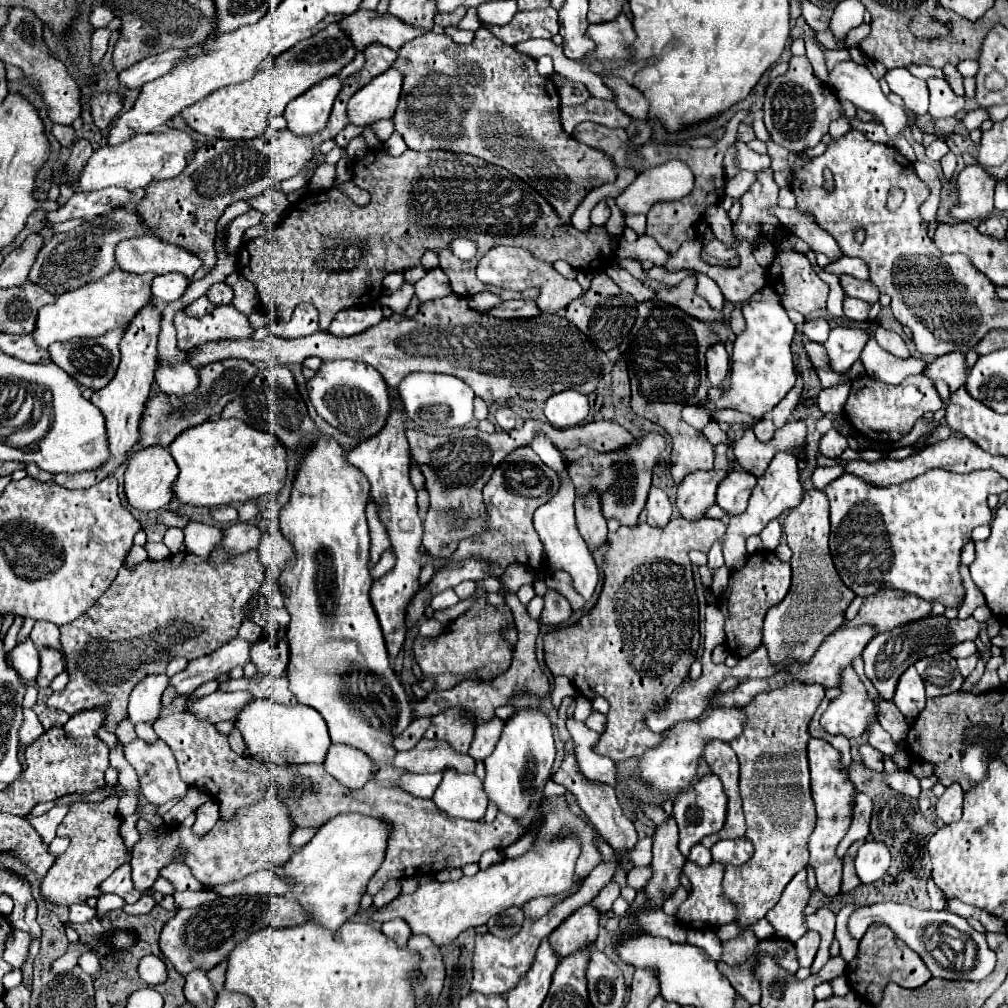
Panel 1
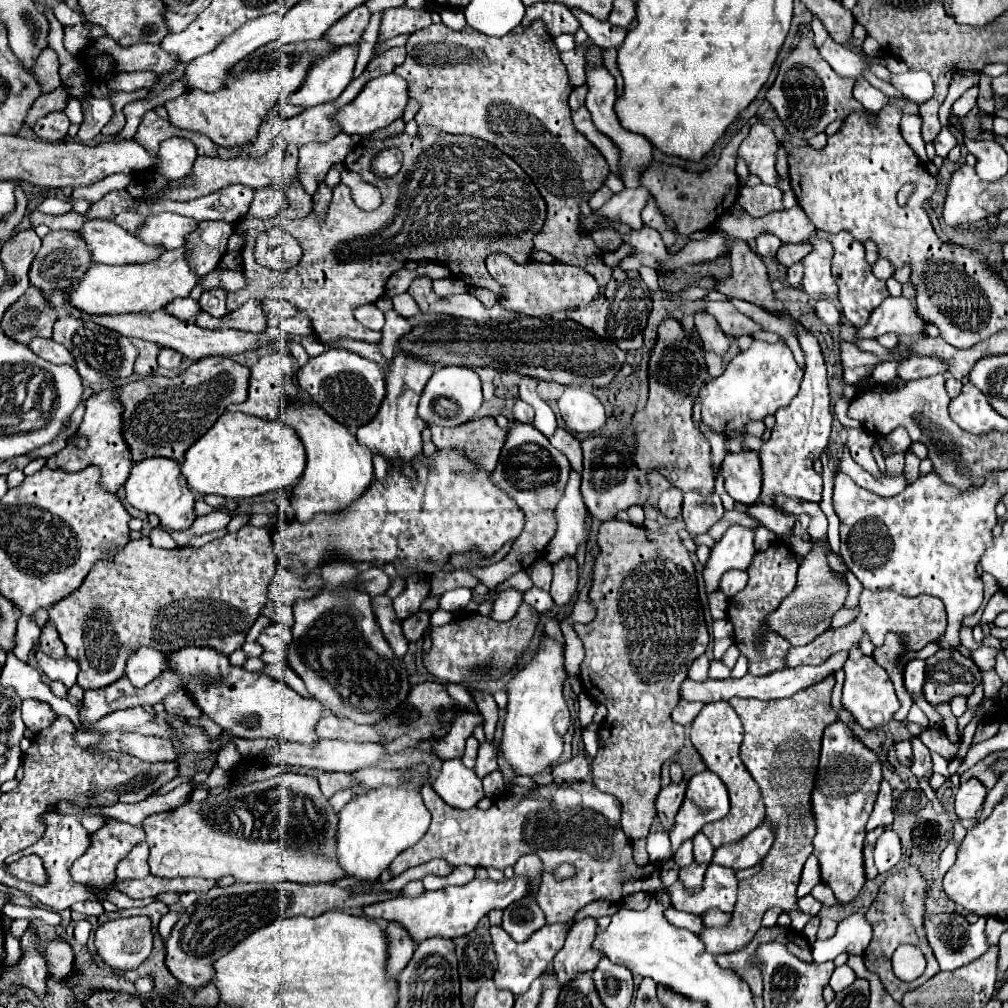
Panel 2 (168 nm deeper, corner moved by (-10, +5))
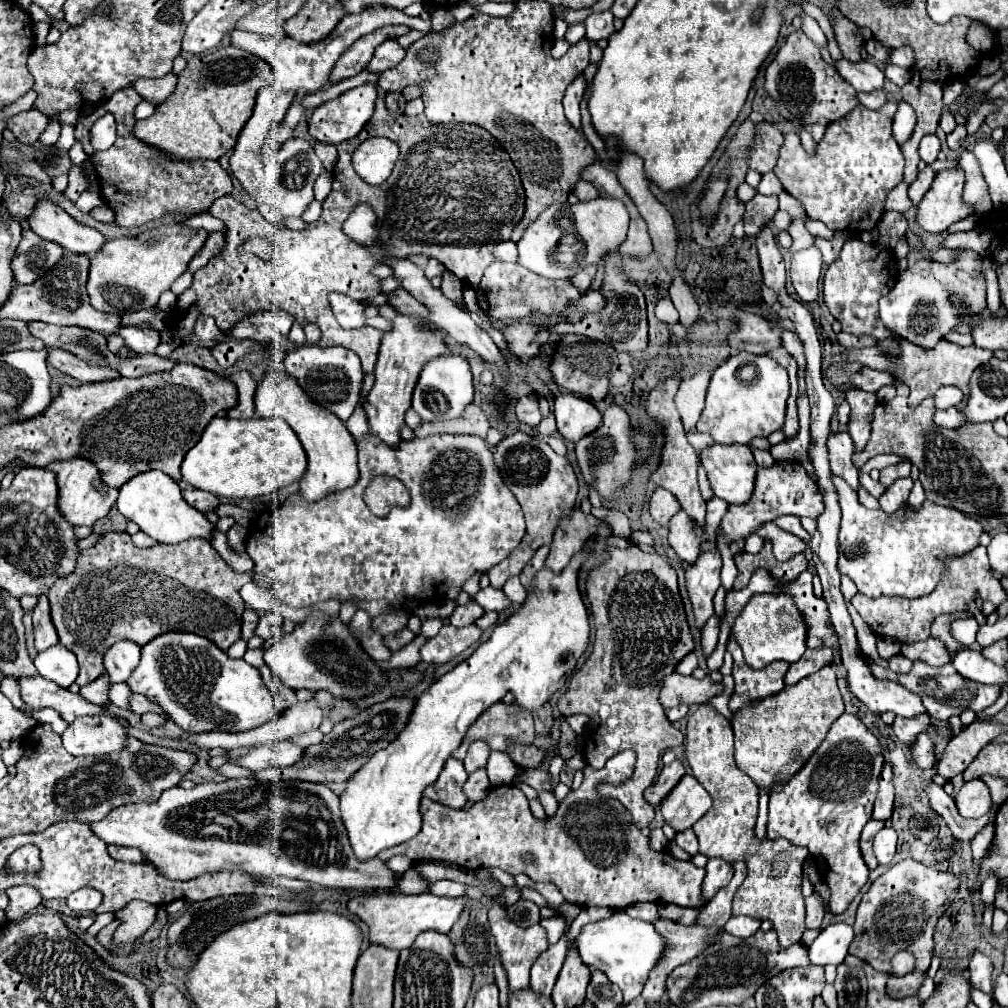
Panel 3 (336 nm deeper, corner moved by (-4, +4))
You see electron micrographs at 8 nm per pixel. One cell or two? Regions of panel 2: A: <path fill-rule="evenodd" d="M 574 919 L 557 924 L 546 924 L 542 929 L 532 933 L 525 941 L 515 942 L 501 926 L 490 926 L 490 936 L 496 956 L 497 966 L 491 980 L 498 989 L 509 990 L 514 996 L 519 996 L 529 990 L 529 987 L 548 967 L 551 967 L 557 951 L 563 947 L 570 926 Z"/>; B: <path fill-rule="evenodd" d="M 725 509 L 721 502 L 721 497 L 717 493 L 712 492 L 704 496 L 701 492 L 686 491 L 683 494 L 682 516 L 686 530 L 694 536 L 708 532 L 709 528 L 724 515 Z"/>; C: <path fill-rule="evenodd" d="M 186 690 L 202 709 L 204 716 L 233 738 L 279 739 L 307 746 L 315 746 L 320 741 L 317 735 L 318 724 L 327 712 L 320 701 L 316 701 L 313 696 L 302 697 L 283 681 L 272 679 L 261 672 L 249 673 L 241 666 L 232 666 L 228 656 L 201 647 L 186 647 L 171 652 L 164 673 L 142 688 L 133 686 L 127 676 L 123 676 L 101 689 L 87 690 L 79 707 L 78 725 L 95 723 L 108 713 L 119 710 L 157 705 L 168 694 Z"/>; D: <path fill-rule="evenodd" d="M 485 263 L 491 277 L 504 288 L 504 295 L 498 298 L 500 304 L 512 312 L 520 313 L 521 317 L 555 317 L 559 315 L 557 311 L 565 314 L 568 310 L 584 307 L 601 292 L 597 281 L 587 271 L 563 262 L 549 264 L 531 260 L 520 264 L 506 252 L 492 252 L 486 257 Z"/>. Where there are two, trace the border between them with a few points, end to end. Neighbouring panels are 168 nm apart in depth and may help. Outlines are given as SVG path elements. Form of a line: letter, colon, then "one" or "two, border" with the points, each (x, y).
A: one
B: one
C: two, border (167, 669), (176, 672), (183, 679), (186, 689)
D: one

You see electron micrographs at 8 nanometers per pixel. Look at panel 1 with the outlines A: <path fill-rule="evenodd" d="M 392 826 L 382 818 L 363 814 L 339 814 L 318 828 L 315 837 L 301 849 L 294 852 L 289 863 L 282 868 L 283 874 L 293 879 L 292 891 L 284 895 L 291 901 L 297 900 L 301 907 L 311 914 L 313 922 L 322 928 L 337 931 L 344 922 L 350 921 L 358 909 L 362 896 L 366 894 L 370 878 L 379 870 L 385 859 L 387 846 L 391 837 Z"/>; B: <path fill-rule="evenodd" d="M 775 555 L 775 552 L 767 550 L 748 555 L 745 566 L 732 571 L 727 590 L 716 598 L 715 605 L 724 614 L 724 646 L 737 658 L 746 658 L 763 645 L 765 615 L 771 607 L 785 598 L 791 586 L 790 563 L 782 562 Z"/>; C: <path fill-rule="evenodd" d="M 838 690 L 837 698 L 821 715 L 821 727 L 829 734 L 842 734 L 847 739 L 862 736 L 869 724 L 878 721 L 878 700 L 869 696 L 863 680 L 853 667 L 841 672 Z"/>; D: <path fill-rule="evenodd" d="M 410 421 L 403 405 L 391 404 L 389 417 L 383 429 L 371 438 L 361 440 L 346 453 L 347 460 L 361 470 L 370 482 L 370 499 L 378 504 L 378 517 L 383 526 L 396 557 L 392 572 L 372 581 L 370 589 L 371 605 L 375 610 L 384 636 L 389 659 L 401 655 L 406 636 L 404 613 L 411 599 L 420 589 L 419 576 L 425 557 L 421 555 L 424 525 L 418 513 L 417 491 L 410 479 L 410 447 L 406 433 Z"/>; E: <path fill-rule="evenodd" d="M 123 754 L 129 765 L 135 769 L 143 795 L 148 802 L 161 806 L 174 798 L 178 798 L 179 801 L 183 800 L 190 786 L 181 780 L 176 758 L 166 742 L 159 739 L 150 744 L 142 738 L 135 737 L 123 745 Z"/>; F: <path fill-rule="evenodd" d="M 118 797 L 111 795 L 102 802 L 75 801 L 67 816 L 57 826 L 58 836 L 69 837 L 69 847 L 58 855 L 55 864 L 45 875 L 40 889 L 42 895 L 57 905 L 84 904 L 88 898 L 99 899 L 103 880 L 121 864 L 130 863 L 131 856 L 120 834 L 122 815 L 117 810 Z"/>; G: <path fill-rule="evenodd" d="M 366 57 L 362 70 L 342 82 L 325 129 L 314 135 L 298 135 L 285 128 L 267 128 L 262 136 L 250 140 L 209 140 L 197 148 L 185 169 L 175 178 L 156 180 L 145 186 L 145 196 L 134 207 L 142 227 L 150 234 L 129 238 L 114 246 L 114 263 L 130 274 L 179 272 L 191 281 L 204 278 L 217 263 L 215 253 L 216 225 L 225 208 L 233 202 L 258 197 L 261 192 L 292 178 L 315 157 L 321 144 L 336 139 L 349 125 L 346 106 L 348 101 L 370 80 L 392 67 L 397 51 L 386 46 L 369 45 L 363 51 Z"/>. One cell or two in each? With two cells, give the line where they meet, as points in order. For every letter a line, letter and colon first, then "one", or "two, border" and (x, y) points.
A: one
B: one
C: one
D: one
E: one
F: one
G: two, border (149, 234), (186, 249), (201, 261), (192, 275), (193, 280)

